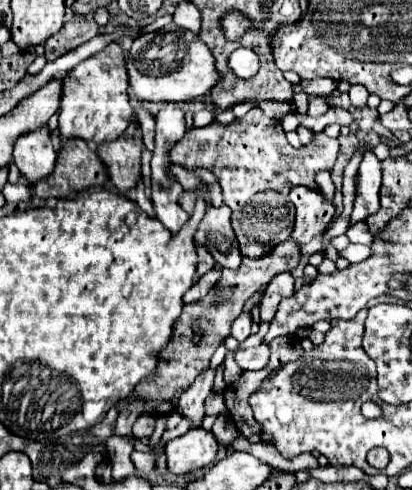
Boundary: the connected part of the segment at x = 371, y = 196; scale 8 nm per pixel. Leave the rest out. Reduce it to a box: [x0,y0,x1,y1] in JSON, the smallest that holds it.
[349,150,381,226]

